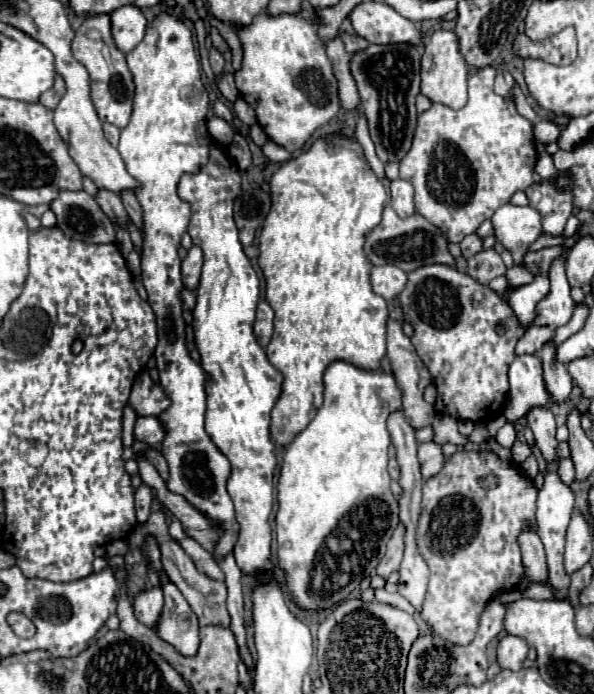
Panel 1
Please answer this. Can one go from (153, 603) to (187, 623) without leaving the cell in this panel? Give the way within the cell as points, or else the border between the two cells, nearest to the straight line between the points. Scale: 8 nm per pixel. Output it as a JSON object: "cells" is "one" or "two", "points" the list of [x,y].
{"cells":"two","points":[[156,630],[157,623],[159,623],[160,621],[161,613],[163,612],[165,606],[165,596],[163,590],[160,588]]}

